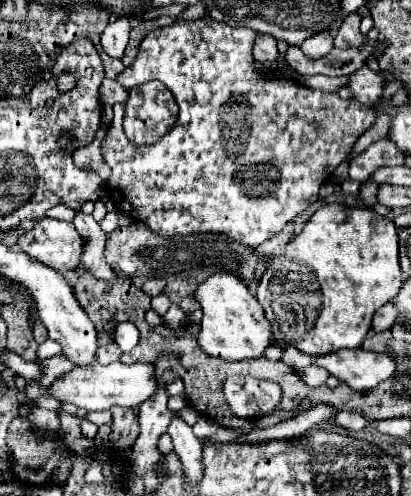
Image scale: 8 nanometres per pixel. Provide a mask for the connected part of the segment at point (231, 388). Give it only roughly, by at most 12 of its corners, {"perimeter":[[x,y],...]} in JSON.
{"perimeter":[[226,378],[222,392],[234,416],[274,412],[278,382]]}

